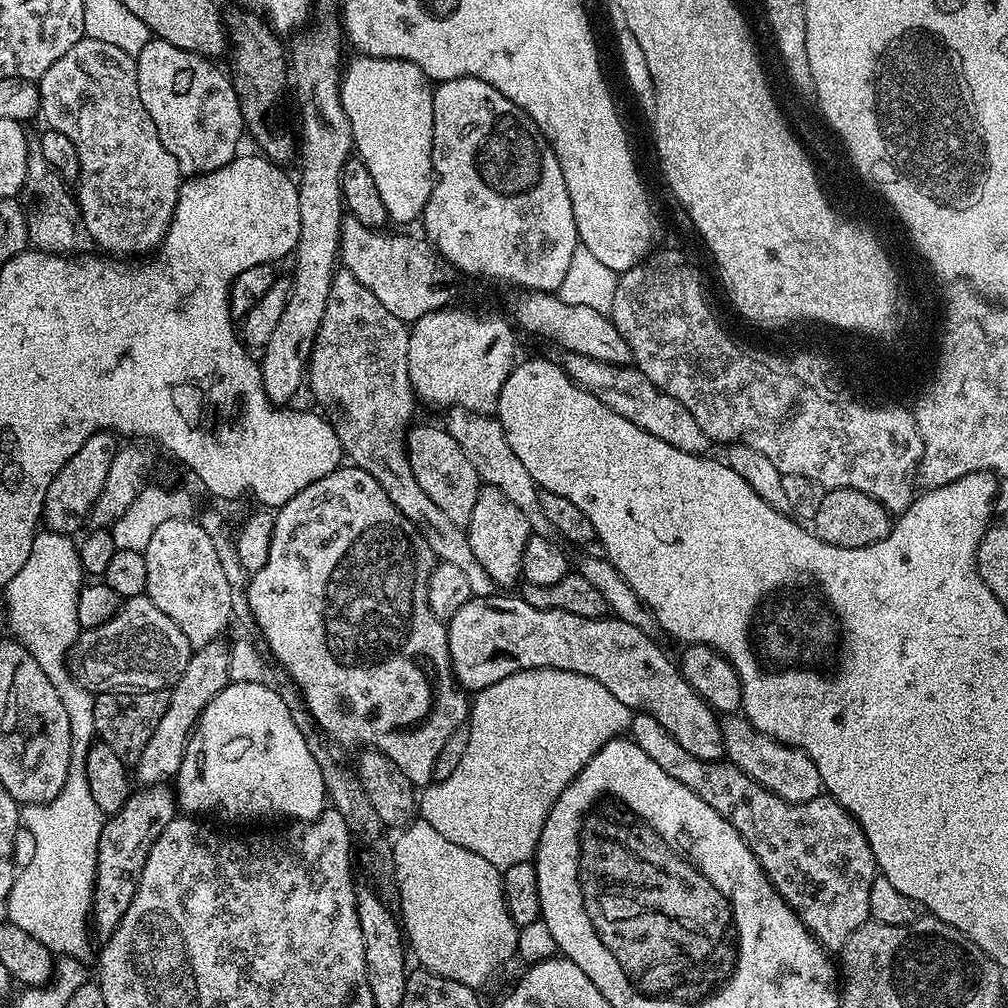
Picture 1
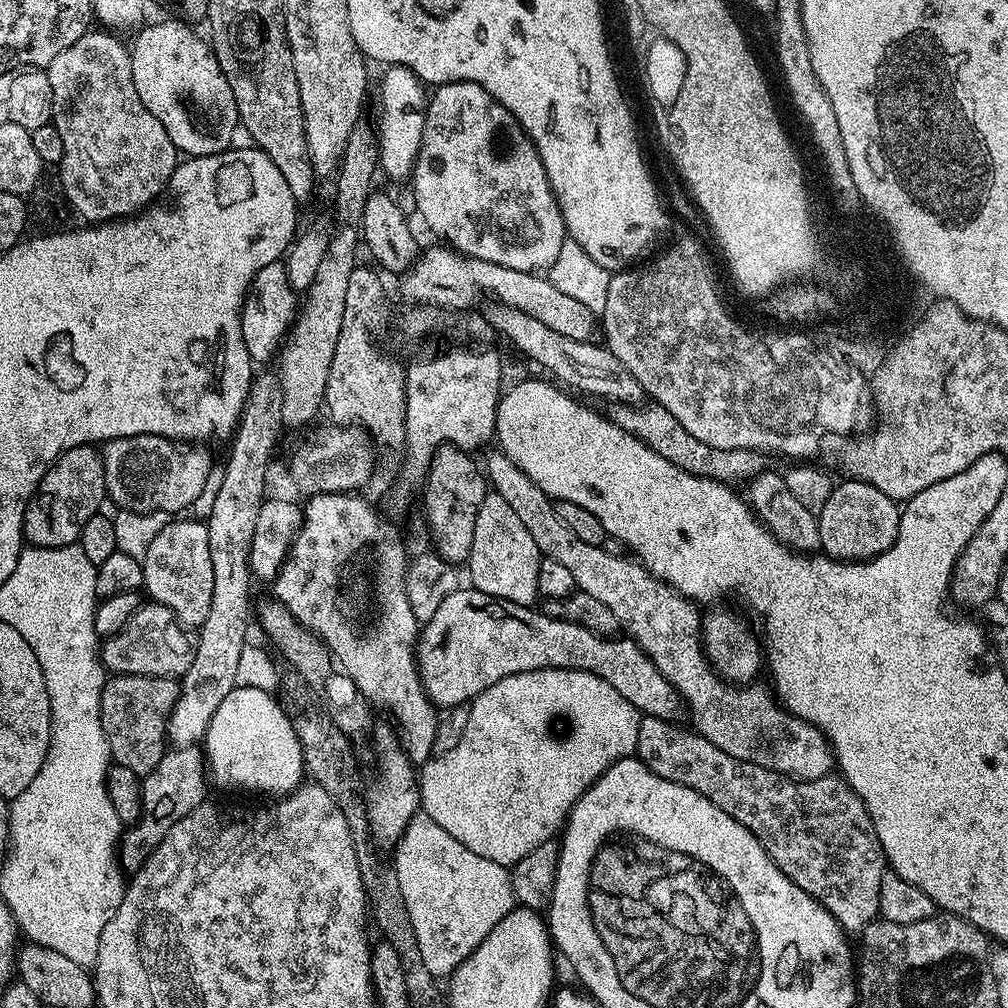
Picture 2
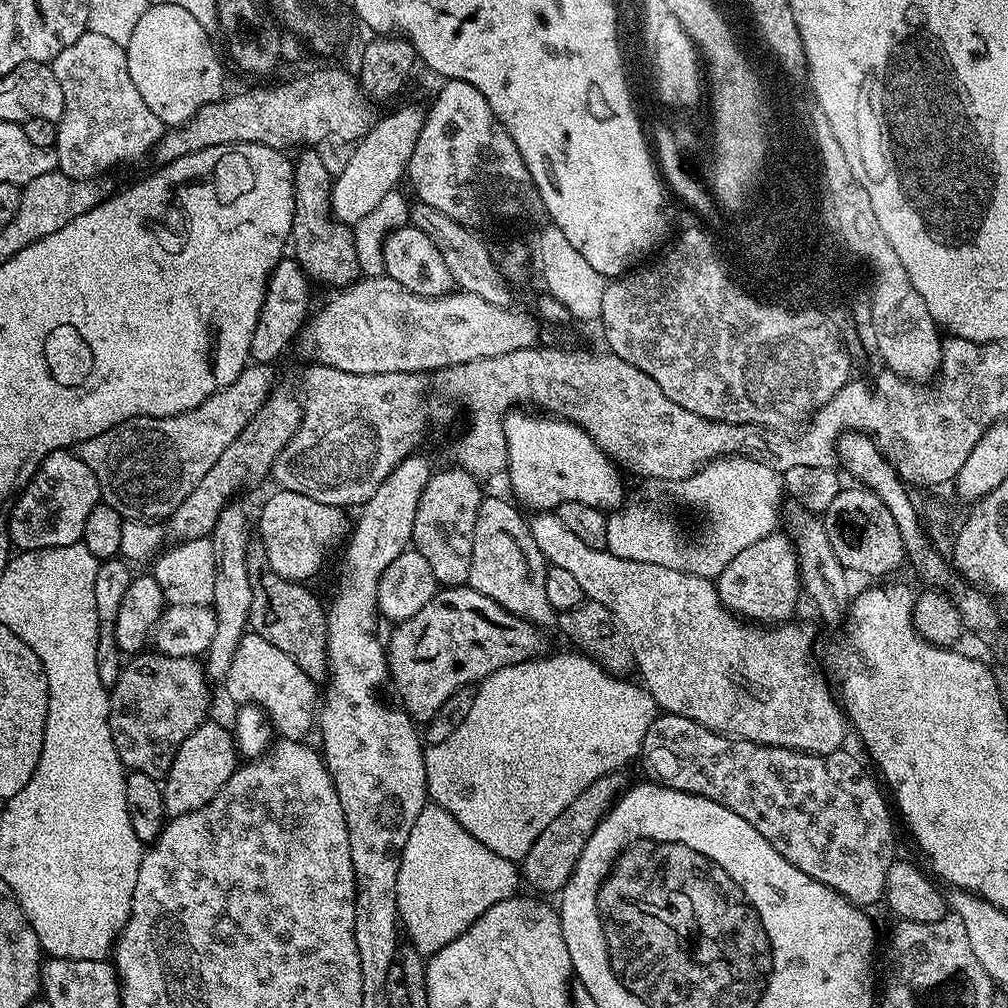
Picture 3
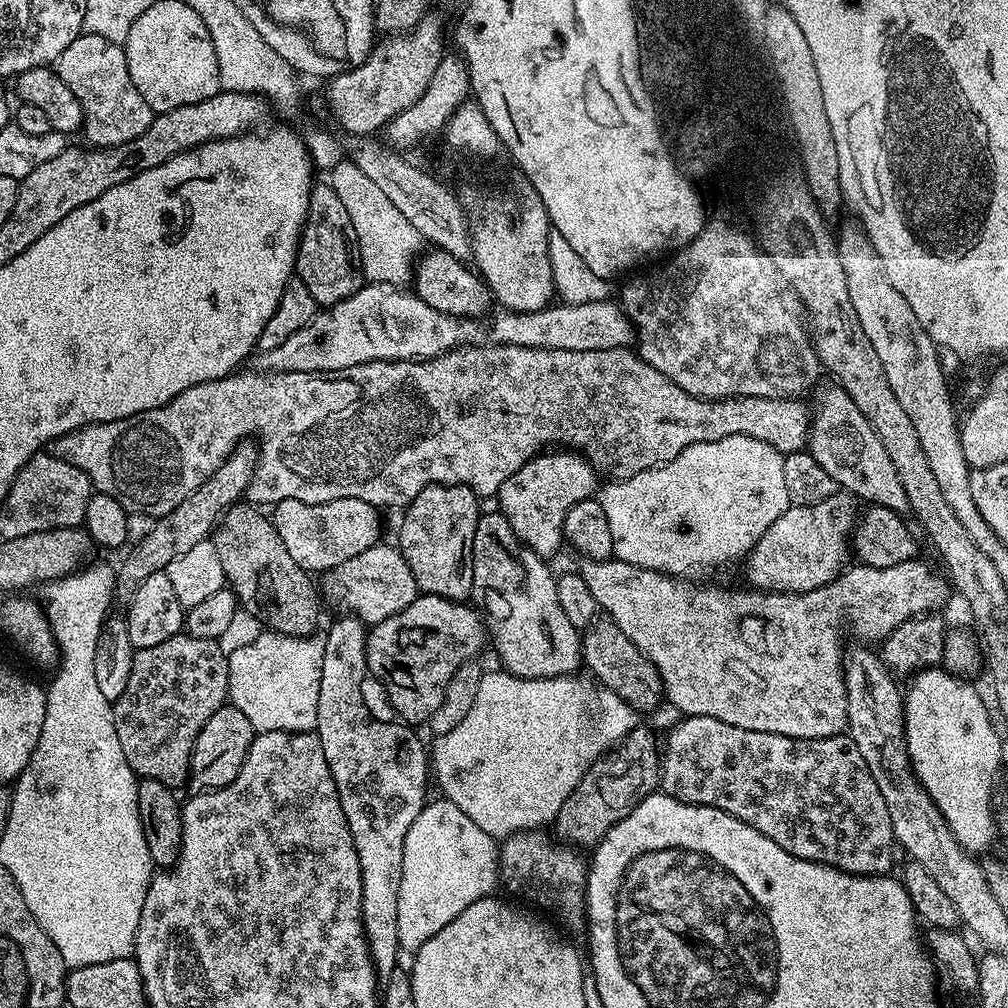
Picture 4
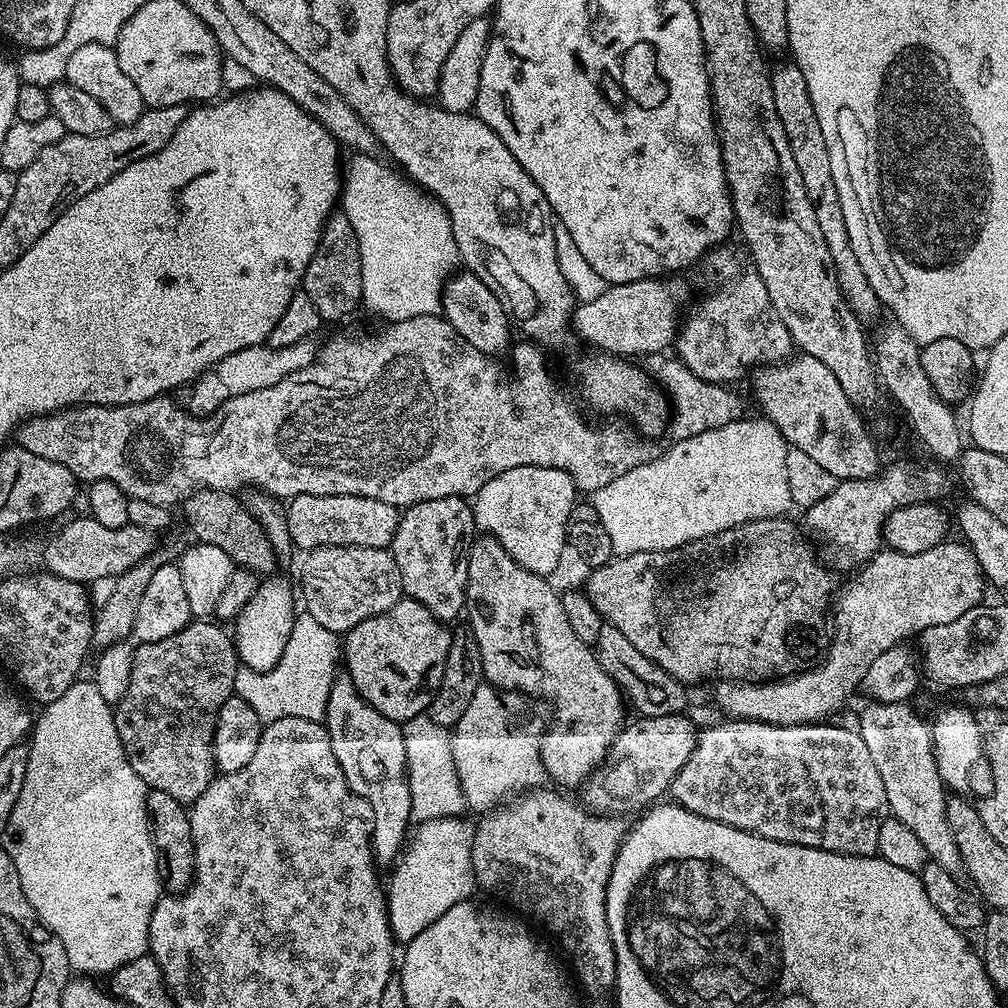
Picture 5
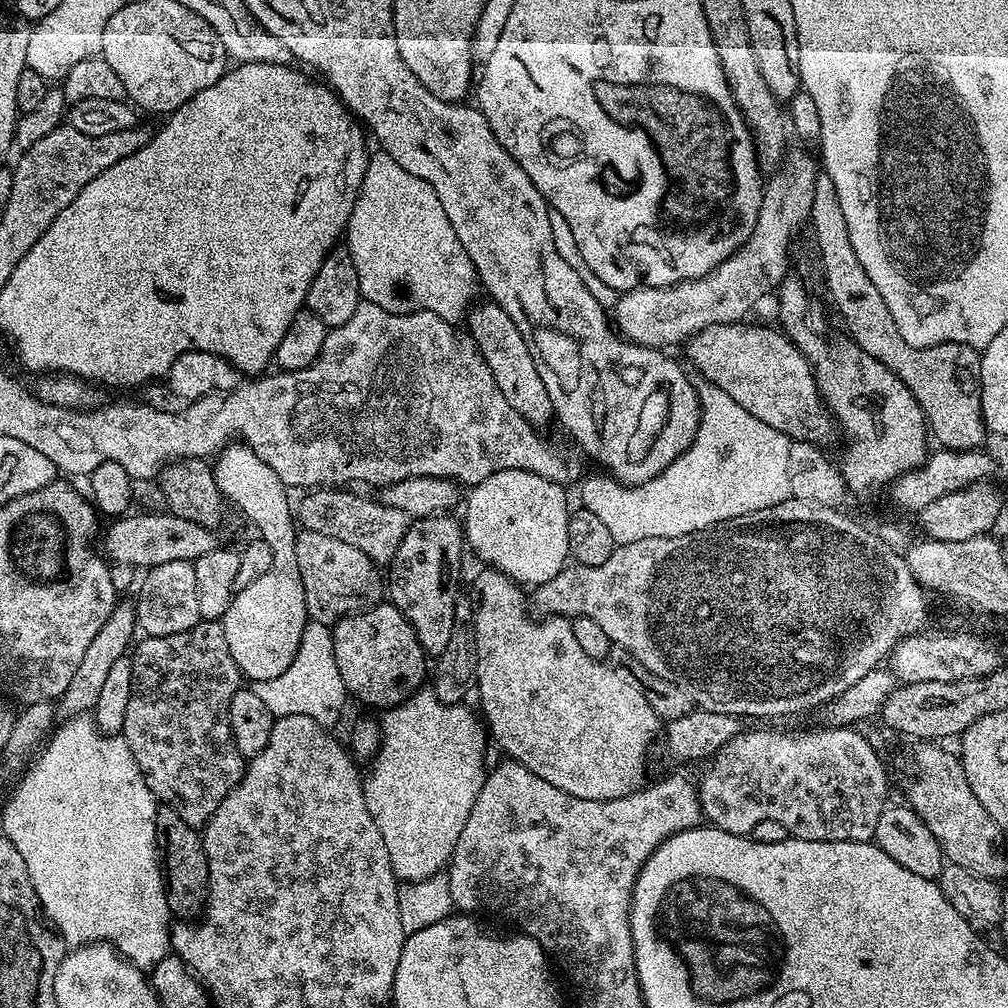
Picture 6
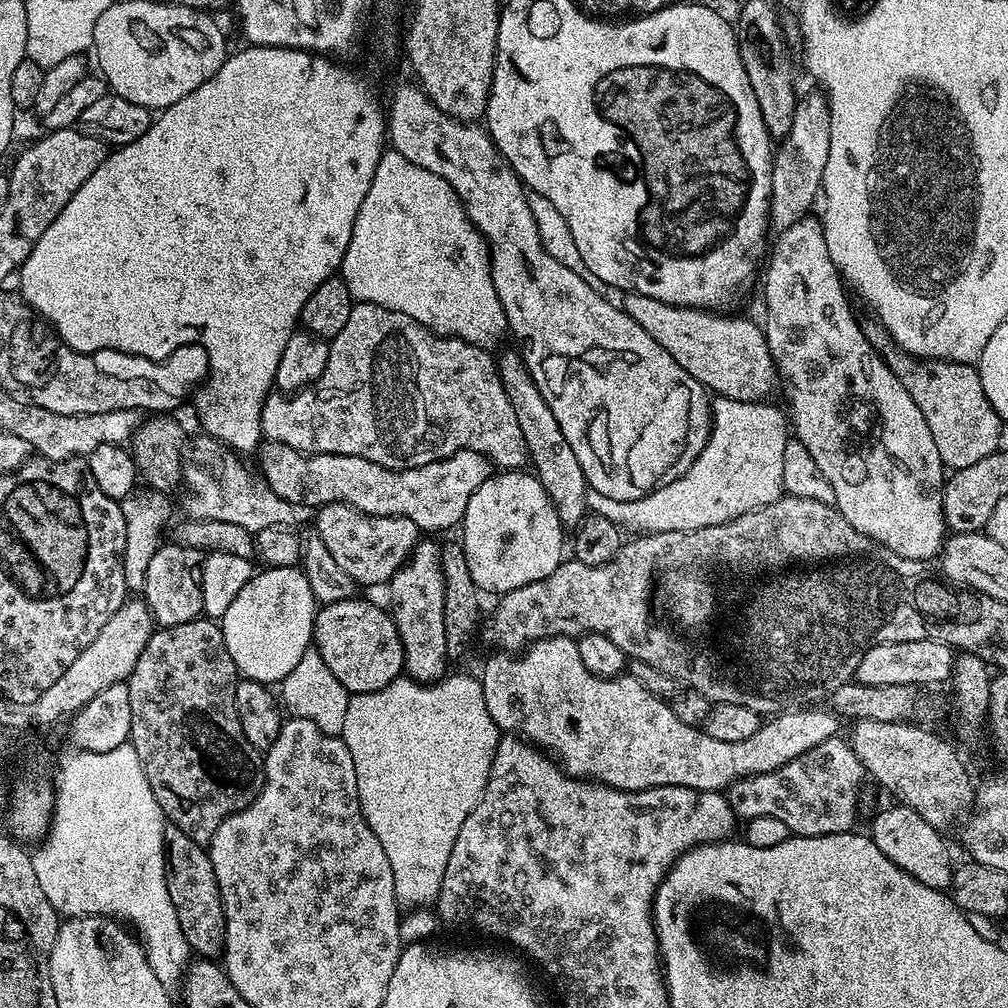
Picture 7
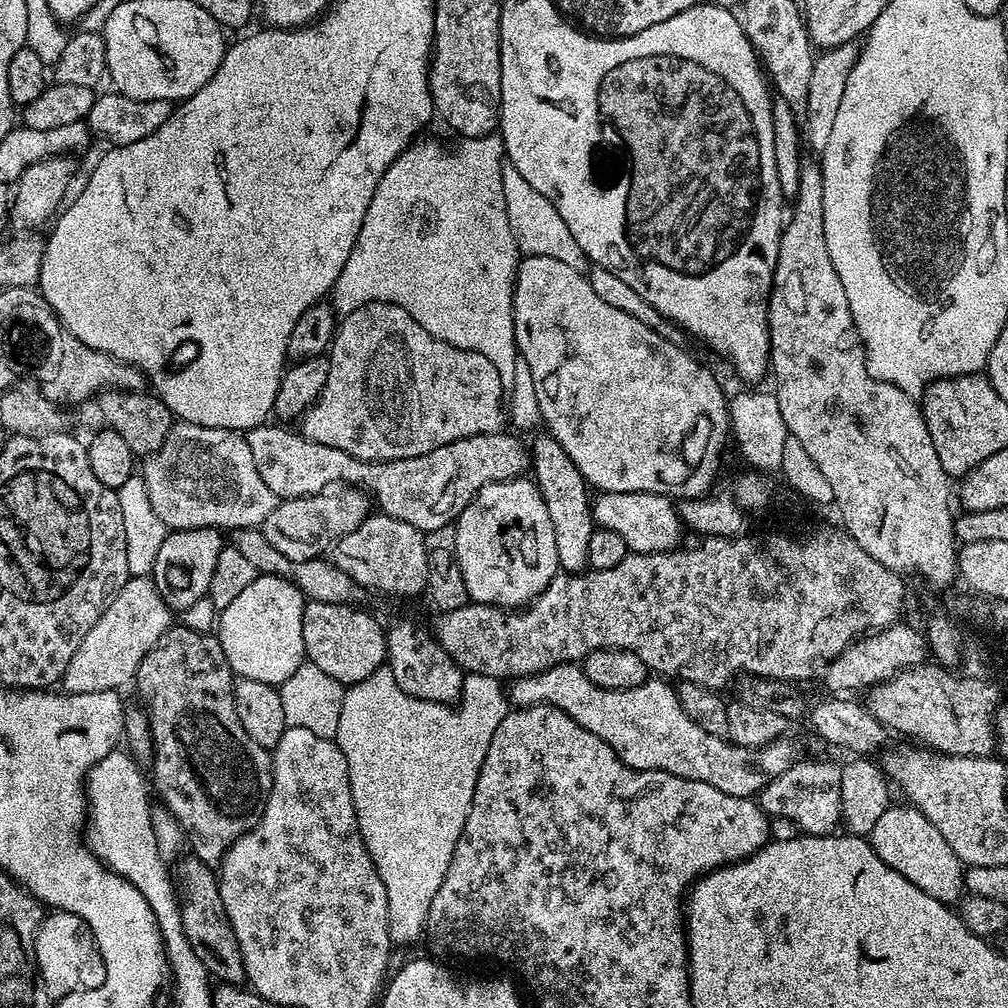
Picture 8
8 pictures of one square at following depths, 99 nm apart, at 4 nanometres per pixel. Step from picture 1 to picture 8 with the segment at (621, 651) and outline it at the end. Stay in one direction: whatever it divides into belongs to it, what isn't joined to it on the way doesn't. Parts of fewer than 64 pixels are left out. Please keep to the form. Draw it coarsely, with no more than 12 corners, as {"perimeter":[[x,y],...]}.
{"perimeter":[[308,600],[307,663],[345,686],[386,664],[360,606]]}

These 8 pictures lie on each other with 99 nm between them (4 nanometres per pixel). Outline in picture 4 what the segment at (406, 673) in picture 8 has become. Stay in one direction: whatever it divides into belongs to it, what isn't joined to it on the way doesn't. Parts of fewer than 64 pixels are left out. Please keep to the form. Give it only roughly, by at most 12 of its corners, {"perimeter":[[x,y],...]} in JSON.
{"perimeter":[[431,484],[403,509],[417,589],[467,601],[481,497]]}

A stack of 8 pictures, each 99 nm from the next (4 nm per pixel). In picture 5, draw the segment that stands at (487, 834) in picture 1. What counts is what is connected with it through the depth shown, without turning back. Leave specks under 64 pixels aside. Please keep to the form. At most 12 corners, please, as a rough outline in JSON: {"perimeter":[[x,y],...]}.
{"perimeter":[[490,683],[474,690],[452,758],[487,814],[548,780],[542,724]]}

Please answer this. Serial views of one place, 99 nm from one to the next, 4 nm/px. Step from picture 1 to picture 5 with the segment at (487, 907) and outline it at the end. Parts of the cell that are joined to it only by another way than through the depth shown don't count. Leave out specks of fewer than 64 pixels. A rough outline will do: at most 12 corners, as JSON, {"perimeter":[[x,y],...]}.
{"perimeter":[[425,820],[386,890],[406,946],[477,887],[476,824]]}

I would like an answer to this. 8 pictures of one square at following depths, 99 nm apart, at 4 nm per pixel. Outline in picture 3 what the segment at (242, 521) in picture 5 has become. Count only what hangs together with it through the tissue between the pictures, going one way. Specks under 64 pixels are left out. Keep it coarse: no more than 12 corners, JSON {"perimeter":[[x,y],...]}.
{"perimeter":[[249,547],[248,628],[314,682],[328,675],[328,613]]}

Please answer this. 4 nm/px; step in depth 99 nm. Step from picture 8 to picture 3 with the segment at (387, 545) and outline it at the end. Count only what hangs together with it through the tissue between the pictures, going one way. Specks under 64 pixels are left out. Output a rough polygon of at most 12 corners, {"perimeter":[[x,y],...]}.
{"perimeter":[[276,490],[260,508],[270,566],[297,582],[320,568],[350,516]]}

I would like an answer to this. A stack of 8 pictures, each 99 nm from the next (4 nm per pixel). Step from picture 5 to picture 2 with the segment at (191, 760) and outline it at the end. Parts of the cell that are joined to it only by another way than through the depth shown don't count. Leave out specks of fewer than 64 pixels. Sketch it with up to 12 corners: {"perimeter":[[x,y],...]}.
{"perimeter":[[109,675],[100,721],[115,763],[149,776],[179,683]]}

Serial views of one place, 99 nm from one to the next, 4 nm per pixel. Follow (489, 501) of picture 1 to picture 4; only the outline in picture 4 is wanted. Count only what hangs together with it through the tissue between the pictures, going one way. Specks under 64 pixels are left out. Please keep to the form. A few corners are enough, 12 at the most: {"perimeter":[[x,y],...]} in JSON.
{"perimeter":[[499,510],[474,530],[474,586],[499,667],[571,676],[582,636],[549,561]]}

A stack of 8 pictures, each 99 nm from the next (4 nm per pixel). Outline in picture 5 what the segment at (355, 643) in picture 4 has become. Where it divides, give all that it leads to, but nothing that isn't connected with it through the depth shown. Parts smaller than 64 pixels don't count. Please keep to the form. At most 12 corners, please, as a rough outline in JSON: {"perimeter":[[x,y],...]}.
{"perimeter":[[346,674],[323,723],[372,854],[395,865],[412,820],[403,727]]}

